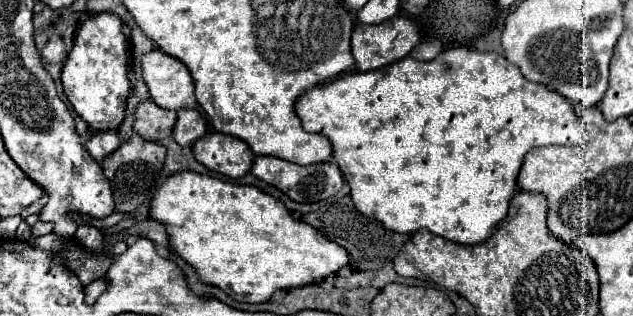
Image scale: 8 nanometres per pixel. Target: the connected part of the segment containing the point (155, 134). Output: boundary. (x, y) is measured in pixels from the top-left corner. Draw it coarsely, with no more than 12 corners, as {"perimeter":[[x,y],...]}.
{"perimeter":[[142,100],[134,132],[144,140],[172,134],[176,112]]}

